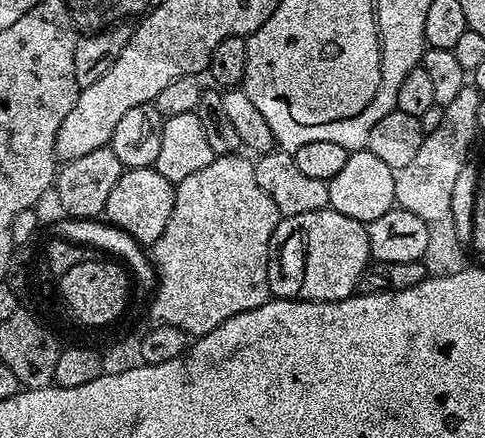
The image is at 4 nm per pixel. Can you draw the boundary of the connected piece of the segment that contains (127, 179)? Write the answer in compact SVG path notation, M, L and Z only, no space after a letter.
M154 166L150 168L129 168L124 170L121 178L117 178L117 186L109 193L109 202L103 207L106 223L111 224L129 234L142 246L150 246L165 234L165 226L169 226L169 214L173 214L175 205L175 185L169 182L169 178L161 178L161 174Z

